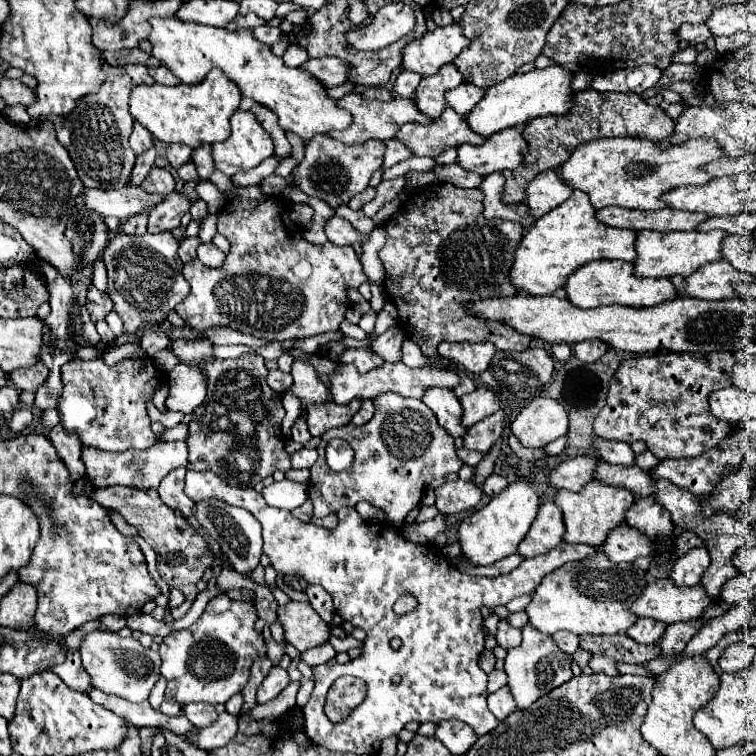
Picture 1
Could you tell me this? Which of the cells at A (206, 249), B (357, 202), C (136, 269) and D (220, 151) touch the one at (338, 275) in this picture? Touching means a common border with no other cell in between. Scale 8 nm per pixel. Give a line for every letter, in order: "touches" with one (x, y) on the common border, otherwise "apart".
A: touches (218, 266)
B: apart
C: touches (187, 293)
D: touches (223, 172)

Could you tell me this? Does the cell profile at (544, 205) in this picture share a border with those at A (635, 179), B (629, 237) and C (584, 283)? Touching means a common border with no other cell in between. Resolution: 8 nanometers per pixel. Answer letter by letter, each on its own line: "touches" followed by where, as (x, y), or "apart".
A: touches (563, 178)
B: touches (556, 206)
C: apart

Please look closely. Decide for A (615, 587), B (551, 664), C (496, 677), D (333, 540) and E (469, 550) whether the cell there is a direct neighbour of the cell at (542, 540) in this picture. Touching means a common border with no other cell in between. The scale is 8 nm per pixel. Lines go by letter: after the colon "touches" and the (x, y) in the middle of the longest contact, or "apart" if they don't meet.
A: apart
B: apart
C: apart
D: touches (545, 553)
E: touches (529, 527)

